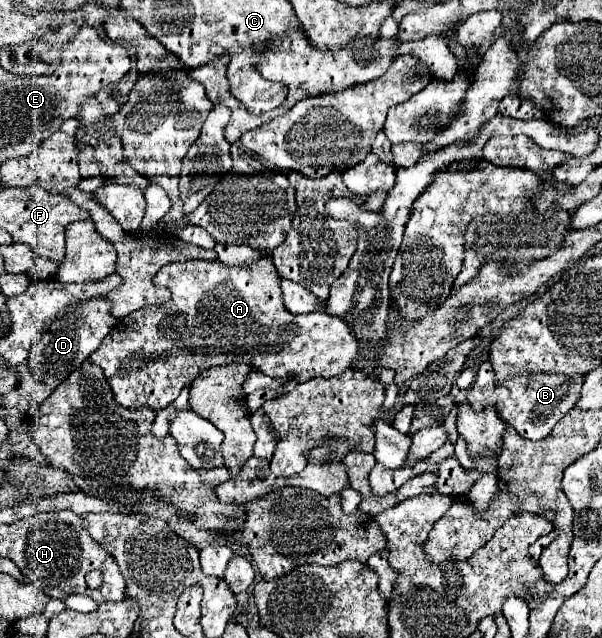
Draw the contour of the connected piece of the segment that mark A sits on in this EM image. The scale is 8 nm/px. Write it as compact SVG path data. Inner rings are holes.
M260 252L258 260L242 266L230 266L218 260L174 262L156 272L154 284L170 288L172 300L164 306L142 308L132 312L132 316L118 320L116 328L102 340L100 348L90 354L90 362L102 368L116 402L126 408L166 408L178 398L182 388L188 388L196 376L212 366L244 362L252 370L270 378L294 378L296 382L306 382L314 376L338 376L350 366L356 352L362 350L362 344L344 320L338 320L324 310L292 314L284 308L280 276L268 252Z

